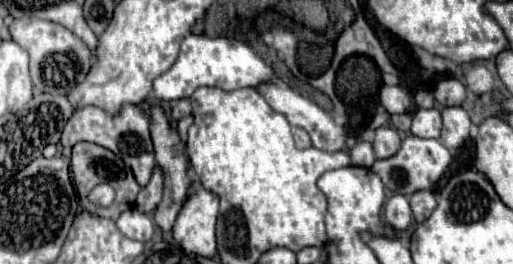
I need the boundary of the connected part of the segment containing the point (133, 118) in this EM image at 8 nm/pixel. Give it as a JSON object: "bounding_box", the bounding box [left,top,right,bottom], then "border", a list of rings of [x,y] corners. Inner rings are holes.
{"bounding_box":[61,104,155,186],"border":[[[127,104],[115,116],[107,114],[103,108],[97,108],[97,106],[85,106],[81,110],[75,110],[75,114],[69,118],[69,122],[63,130],[61,144],[65,150],[71,150],[77,142],[85,140],[85,142],[101,144],[101,146],[115,150],[115,138],[121,138],[119,150],[121,150],[123,162],[127,166],[131,166],[139,186],[145,186],[151,178],[153,168],[155,168],[155,154],[153,154],[153,144],[151,144],[151,136],[149,136],[149,120],[143,114],[143,110],[139,110],[139,106]]]}

